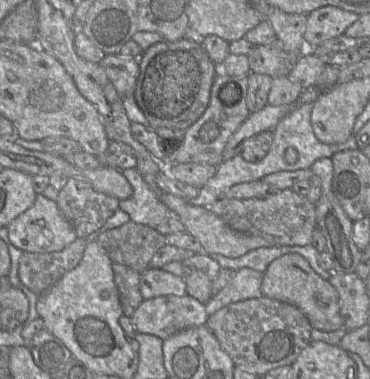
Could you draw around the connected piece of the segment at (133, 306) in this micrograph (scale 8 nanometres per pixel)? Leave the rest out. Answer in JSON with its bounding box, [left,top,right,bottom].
[112,263,143,318]

